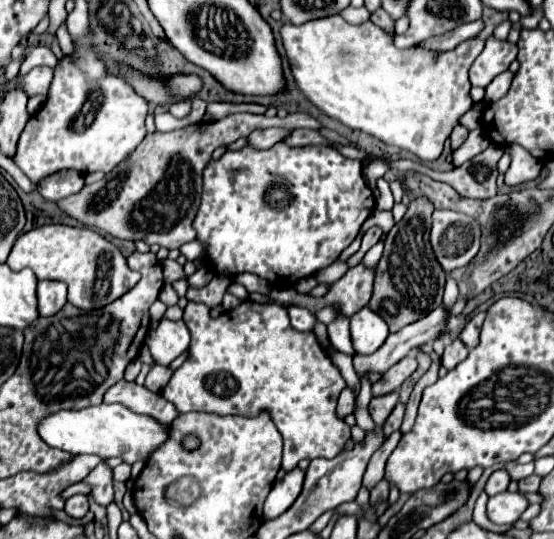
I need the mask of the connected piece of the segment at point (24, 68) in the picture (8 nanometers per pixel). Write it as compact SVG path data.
M35 44L31 48L31 52L27 54L25 62L21 64L21 72L29 72L29 68L37 68L37 66L55 66L57 64L57 56L53 54L51 46L47 44Z

